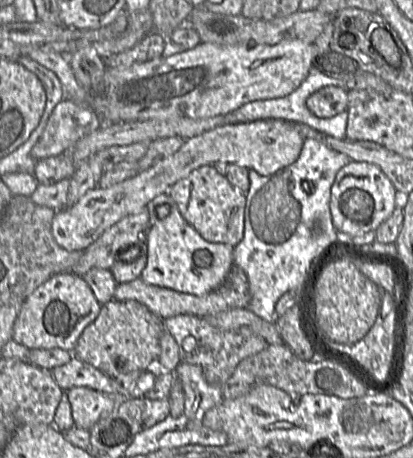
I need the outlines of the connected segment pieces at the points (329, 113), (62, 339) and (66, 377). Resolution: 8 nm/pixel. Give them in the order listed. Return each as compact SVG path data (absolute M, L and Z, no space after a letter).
M337 86L324 87L306 100L306 106L318 118L332 118L347 110L348 90Z
M63 272L50 277L24 301L14 322L12 339L31 349L73 351L83 330L98 316L102 304L83 276Z
M75 356L67 364L50 371L63 391L67 392L73 387L87 387L114 396L119 400L126 398L117 395L114 379Z

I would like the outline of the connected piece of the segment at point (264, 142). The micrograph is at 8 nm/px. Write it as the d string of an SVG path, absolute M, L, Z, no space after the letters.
M280 119L227 124L184 141L181 148L156 165L110 187L96 186L74 204L57 210L52 221L52 235L59 246L68 251L83 251L107 228L127 215L146 209L147 203L159 194L167 193L178 180L193 170L216 162L237 164L269 176L294 163L305 139L294 124Z

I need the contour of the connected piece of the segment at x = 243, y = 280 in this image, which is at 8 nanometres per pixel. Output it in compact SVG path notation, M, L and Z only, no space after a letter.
M233 263L224 281L217 288L205 295L193 295L149 284L138 277L132 281L117 284L113 299L138 301L164 320L179 314L205 317L233 308L247 308L251 296L249 282L245 272Z

